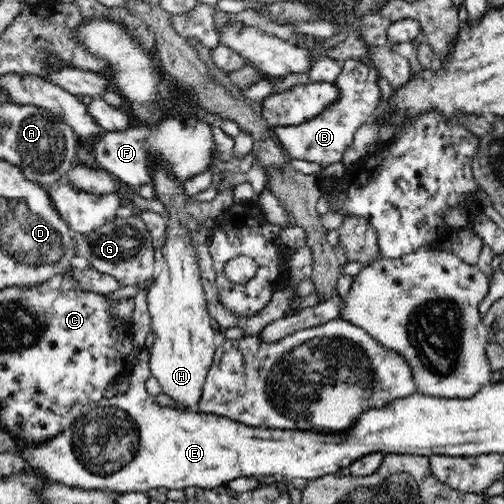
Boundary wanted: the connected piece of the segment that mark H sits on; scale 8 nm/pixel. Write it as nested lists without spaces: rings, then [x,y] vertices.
[[[158,165],[154,176],[154,195],[168,210],[165,228],[165,242],[159,250],[159,275],[147,289],[147,306],[152,319],[154,343],[149,351],[151,376],[160,383],[164,394],[177,402],[180,409],[198,409],[203,384],[213,363],[218,345],[212,320],[208,314],[206,294],[200,279],[200,267],[195,246],[206,232],[200,229],[202,223],[219,218],[234,204],[232,186],[217,194],[214,201],[193,201],[166,165]]]

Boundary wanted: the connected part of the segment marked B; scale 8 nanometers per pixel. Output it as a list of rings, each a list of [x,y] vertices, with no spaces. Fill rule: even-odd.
[[[349,58],[341,62],[342,70],[333,80],[340,90],[340,97],[328,109],[312,120],[298,126],[273,127],[270,133],[280,144],[288,159],[316,162],[326,167],[334,162],[341,162],[342,153],[350,144],[354,133],[360,126],[374,118],[374,112],[380,104],[380,89],[376,83],[379,72],[376,67],[368,67],[358,59]]]

